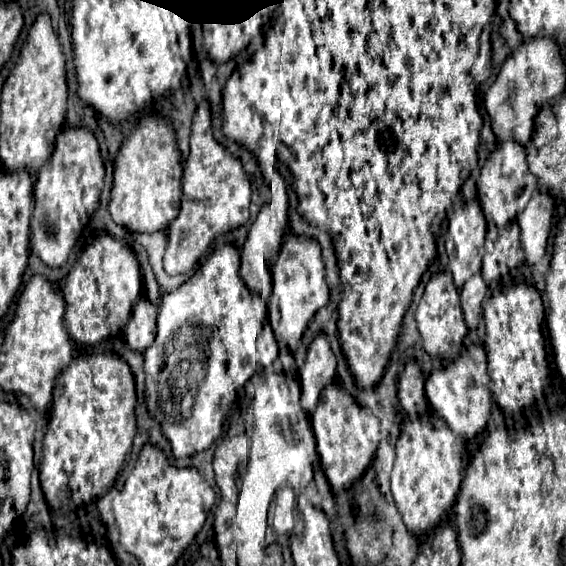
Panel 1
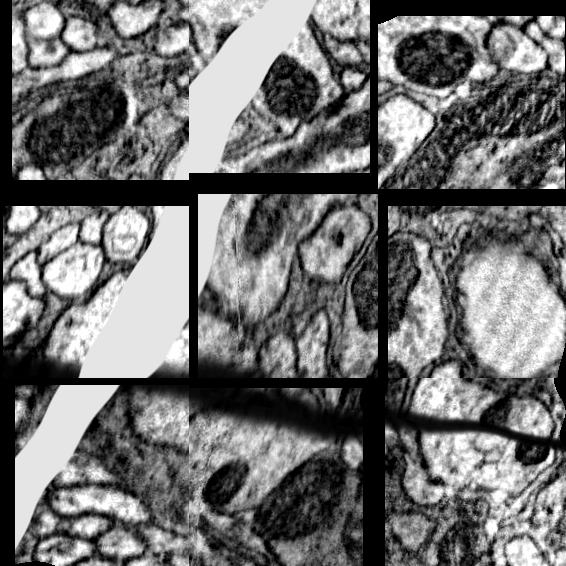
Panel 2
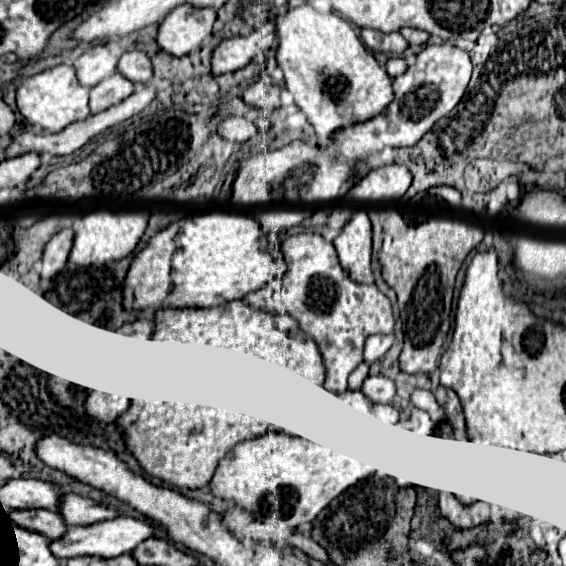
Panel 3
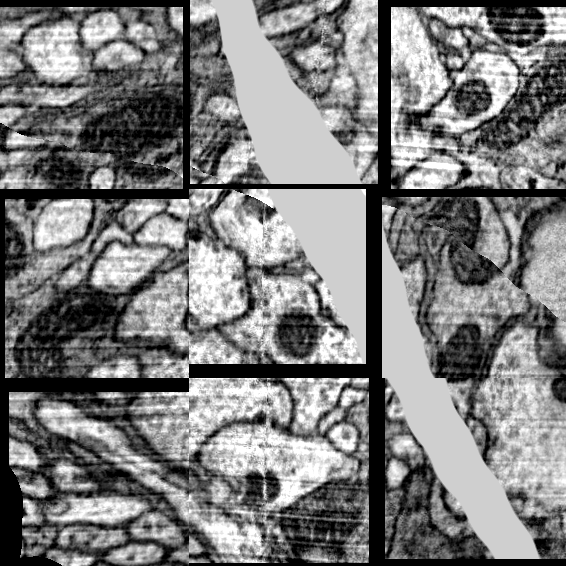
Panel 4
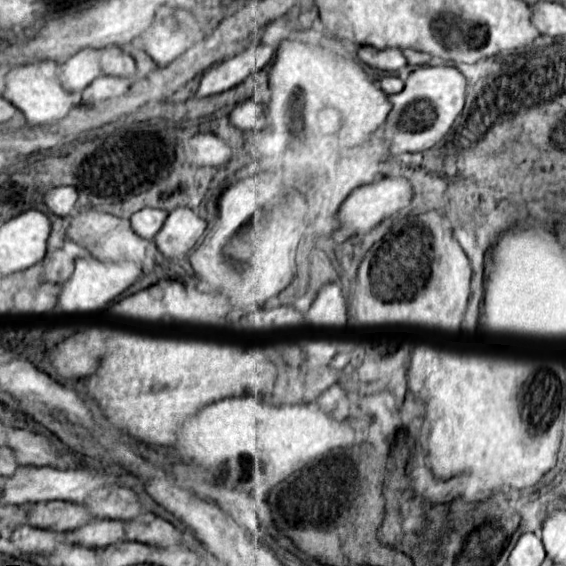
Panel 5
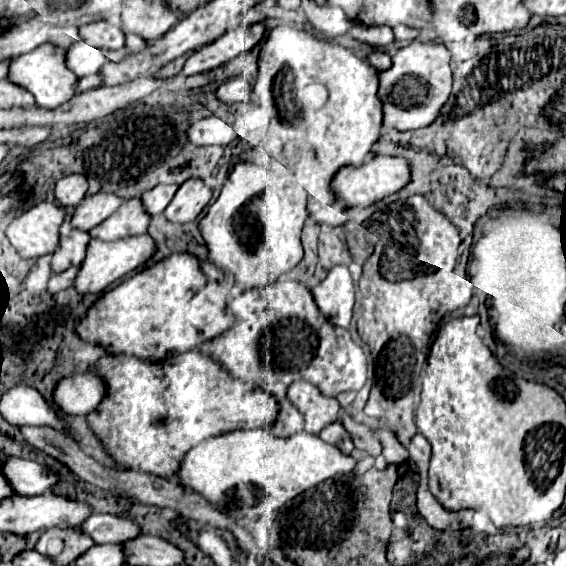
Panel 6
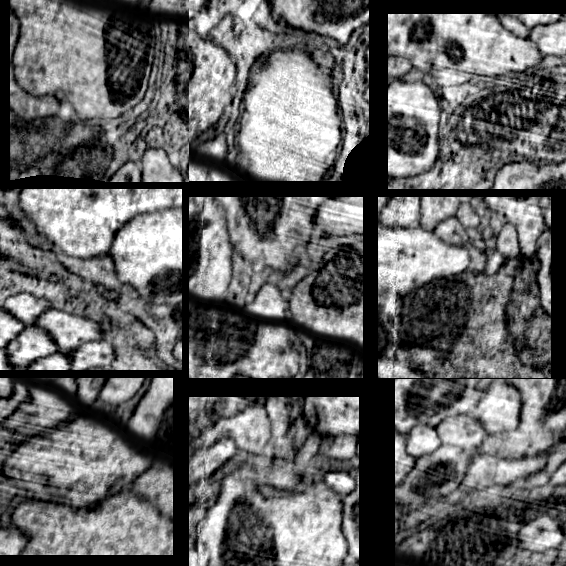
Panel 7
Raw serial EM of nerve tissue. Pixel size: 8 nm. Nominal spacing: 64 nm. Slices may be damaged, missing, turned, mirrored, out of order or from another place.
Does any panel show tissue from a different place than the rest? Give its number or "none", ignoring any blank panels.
1

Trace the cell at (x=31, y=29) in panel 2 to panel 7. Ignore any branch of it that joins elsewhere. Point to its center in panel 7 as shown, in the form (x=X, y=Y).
(x=423, y=440)

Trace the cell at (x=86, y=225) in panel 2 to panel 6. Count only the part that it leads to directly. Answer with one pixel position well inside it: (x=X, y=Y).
(x=154, y=201)

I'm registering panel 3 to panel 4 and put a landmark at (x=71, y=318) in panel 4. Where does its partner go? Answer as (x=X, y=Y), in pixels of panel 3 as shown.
(x=68, y=298)

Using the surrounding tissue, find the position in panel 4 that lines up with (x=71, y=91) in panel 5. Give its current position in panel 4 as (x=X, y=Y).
(x=83, y=50)

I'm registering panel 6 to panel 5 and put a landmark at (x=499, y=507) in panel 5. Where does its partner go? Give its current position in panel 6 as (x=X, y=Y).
(x=510, y=538)

